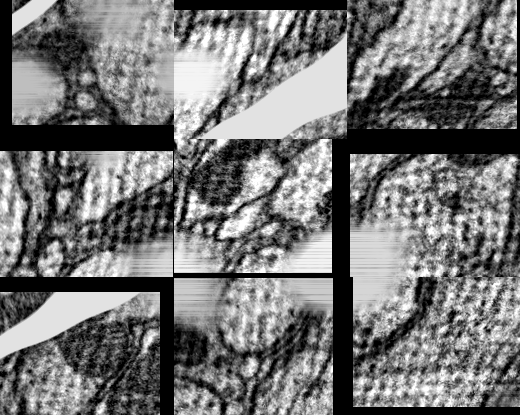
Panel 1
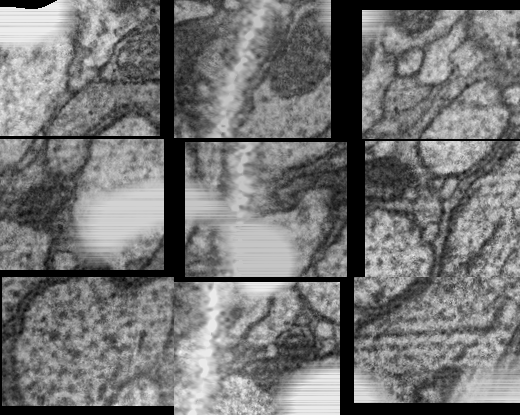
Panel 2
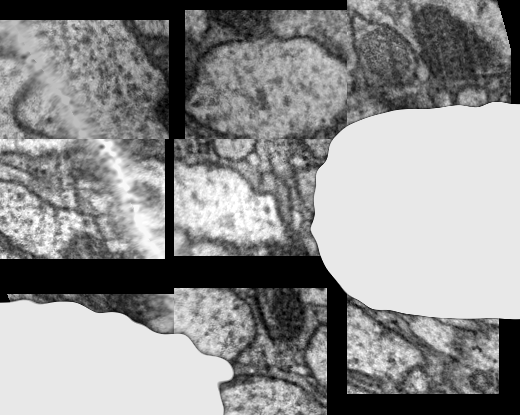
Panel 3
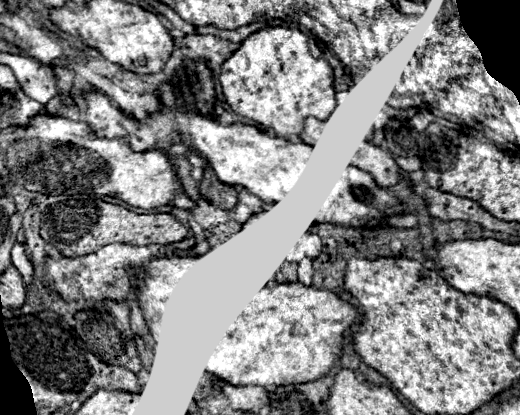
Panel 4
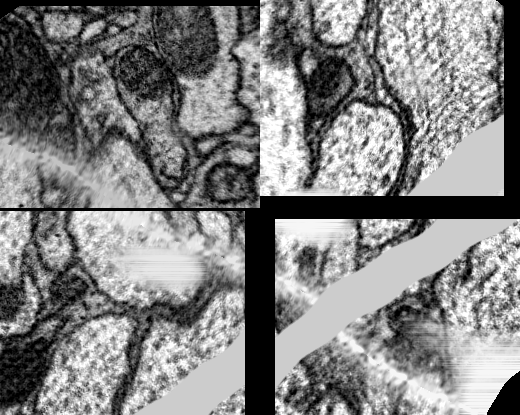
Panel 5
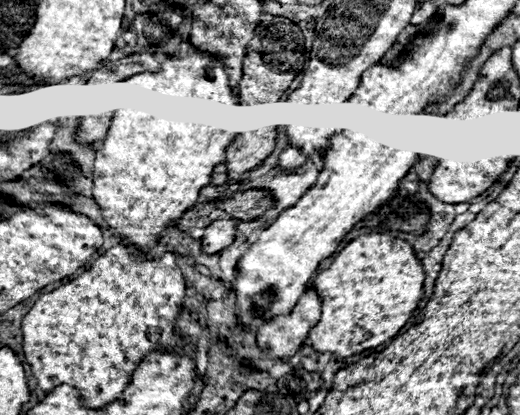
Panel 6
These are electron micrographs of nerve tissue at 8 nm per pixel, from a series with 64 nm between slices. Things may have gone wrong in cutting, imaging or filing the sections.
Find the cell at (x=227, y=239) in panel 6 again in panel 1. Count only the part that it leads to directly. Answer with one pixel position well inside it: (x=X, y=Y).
(x=51, y=263)

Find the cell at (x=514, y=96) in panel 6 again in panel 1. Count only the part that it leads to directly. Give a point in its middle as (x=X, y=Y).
(x=272, y=290)

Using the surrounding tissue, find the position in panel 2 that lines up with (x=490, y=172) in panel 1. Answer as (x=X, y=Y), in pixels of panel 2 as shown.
(x=144, y=300)

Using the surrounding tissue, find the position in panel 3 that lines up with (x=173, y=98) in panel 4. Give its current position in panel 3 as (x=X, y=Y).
(x=300, y=304)

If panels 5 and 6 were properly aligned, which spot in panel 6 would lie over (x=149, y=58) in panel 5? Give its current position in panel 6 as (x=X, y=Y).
(x=297, y=37)

